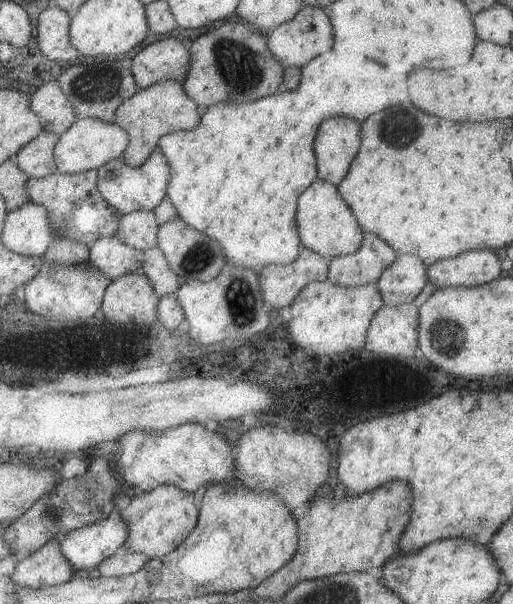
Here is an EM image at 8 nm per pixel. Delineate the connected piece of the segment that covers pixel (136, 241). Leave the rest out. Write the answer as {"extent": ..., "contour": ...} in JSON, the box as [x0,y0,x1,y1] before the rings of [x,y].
{"extent":[118,211,160,250],"contour":[[[137,211],[124,215],[118,237],[126,245],[139,250],[159,247],[160,224],[152,211]]]}

